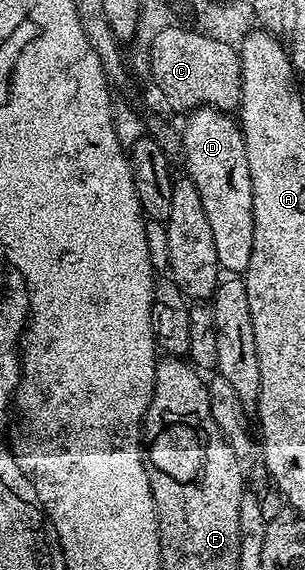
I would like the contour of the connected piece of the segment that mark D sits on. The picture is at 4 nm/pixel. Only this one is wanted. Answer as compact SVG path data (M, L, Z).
M203 107L195 109L185 118L186 129L181 130L182 152L186 157L185 176L200 191L200 200L204 202L204 212L208 214L208 224L212 227L212 239L216 243L216 259L227 274L245 274L252 259L252 235L254 234L254 208L252 207L252 175L248 167L248 151L244 143L241 124L234 121L229 112Z

